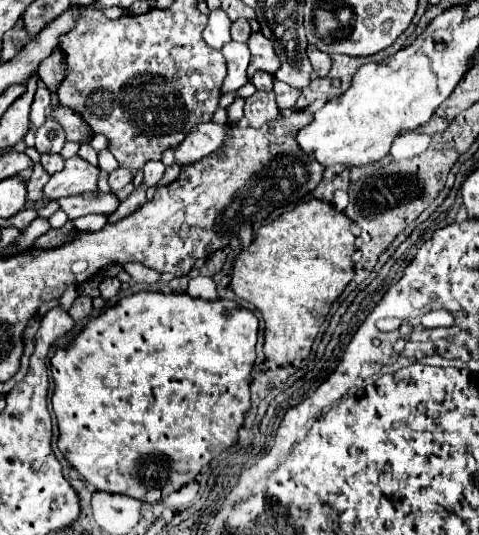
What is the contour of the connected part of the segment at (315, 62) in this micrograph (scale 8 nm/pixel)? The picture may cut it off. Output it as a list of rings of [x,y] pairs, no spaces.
[[[313,45],[307,47],[307,55],[309,55],[309,61],[311,61],[311,65],[313,65],[313,73],[315,73],[317,77],[327,77],[329,71],[331,71],[331,65],[333,65],[331,57],[325,55],[325,53],[321,53],[321,51],[319,51],[317,47],[313,47]]]

